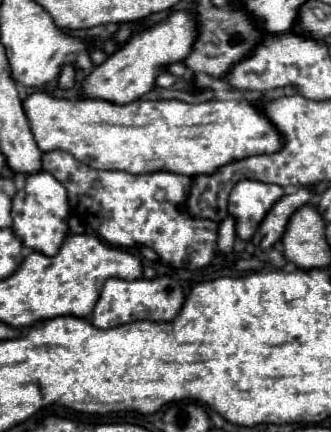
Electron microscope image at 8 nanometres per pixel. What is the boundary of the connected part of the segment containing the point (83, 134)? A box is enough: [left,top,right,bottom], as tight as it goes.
[22,91,282,175]

